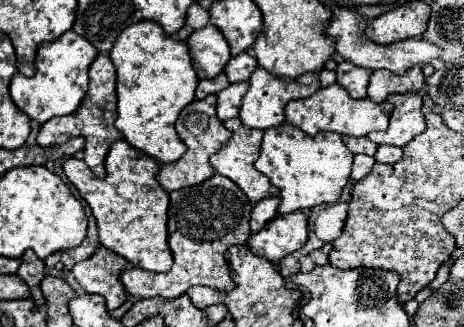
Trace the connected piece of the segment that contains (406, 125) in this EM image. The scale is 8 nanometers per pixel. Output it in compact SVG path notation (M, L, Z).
M391 94L387 100L395 106L389 128L383 132L371 132L367 138L375 144L391 144L403 148L425 130L423 102L419 94Z

